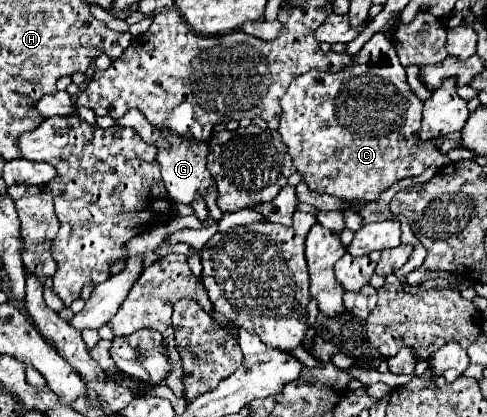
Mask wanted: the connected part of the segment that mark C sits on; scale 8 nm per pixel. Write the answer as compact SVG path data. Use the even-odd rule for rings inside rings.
M381 31L375 33L353 59L353 67L339 73L309 71L295 79L281 99L283 113L279 133L289 149L289 155L293 157L295 169L303 175L311 191L335 195L343 201L375 201L379 193L391 187L395 181L421 175L445 155L437 149L435 141L419 139L423 101L411 93L405 67L397 59L391 37Z

